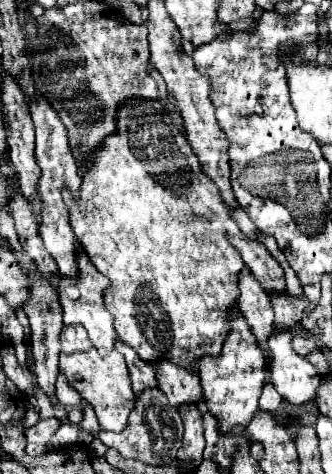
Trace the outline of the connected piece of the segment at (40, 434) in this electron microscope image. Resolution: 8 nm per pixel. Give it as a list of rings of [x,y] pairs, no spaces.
[[[58,418],[39,420],[25,431],[26,439],[28,442],[46,445],[61,425],[62,423]]]

